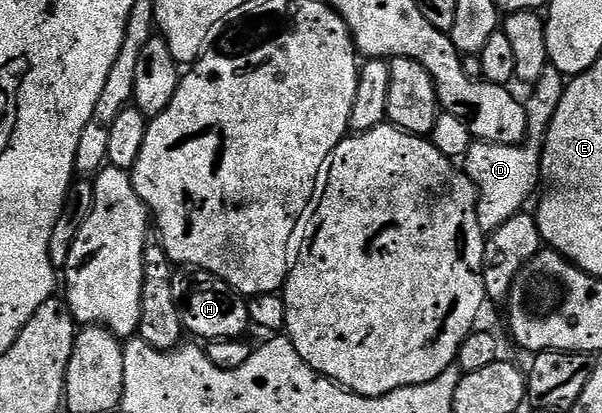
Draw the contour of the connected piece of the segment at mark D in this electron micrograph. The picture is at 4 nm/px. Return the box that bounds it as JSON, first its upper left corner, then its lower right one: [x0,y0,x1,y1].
[462,64,565,233]

